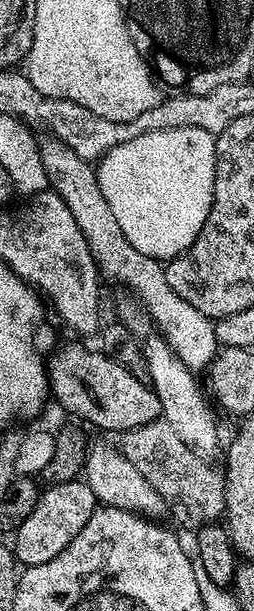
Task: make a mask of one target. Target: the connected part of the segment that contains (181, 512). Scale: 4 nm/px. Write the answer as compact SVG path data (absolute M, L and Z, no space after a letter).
M159 417L148 425L123 431L117 439L117 450L128 457L128 461L132 461L132 466L136 468L136 473L144 476L148 485L152 485L152 489L160 493L163 504L174 514L176 522L197 529L217 524L225 516L225 474L219 468L217 471L207 456L184 445L176 429L172 429L172 425L168 425L165 419Z

